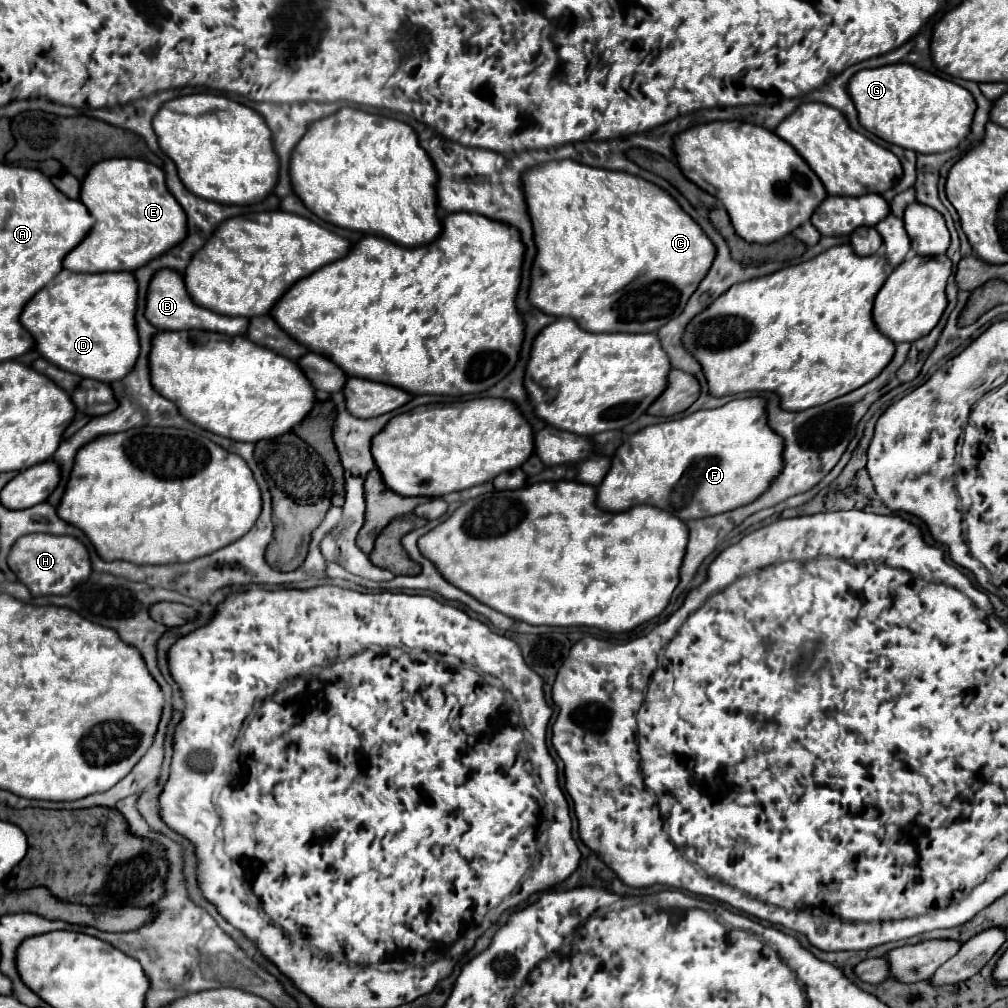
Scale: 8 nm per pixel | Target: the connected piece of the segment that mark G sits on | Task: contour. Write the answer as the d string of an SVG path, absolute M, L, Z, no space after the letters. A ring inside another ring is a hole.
M908 63L862 69L850 77L846 91L866 131L916 153L942 153L954 149L970 133L976 111L972 95L964 87Z

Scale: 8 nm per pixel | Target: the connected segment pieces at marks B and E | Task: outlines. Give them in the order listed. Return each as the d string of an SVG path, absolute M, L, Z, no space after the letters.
M160 269L160 273L154 273L148 285L148 295L146 295L146 319L158 329L158 331L180 331L180 329L208 329L208 331L218 331L226 335L244 335L244 329L248 329L248 319L246 317L228 317L214 313L210 309L204 309L196 305L184 287L184 279L180 273L174 269Z
M142 159L96 163L82 181L80 201L94 217L94 225L84 241L64 257L62 267L68 271L134 271L184 239L184 211L166 189L164 171Z

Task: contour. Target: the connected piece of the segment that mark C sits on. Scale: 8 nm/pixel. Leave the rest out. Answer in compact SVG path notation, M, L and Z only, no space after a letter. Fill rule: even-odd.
M562 159L528 169L522 175L522 191L536 241L528 301L546 315L574 319L584 331L658 331L682 313L692 289L712 265L712 243L704 231L664 189L642 177Z

